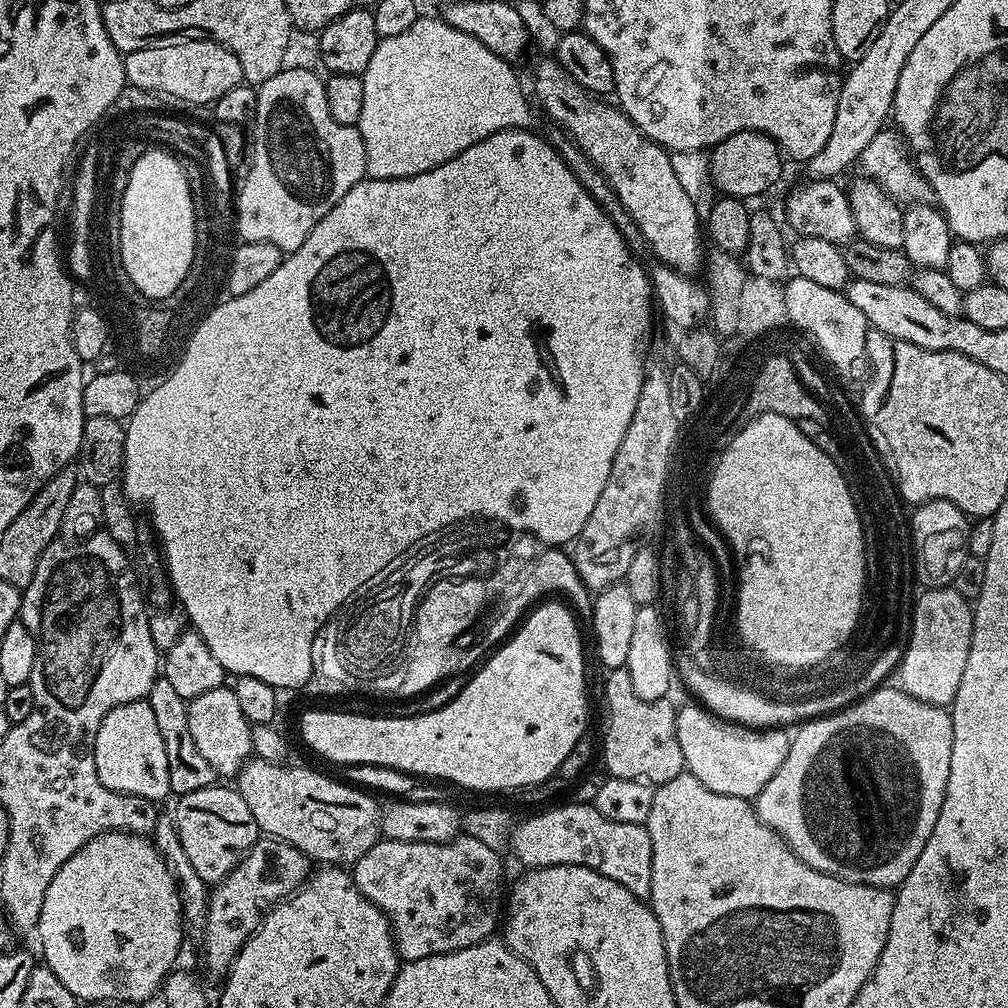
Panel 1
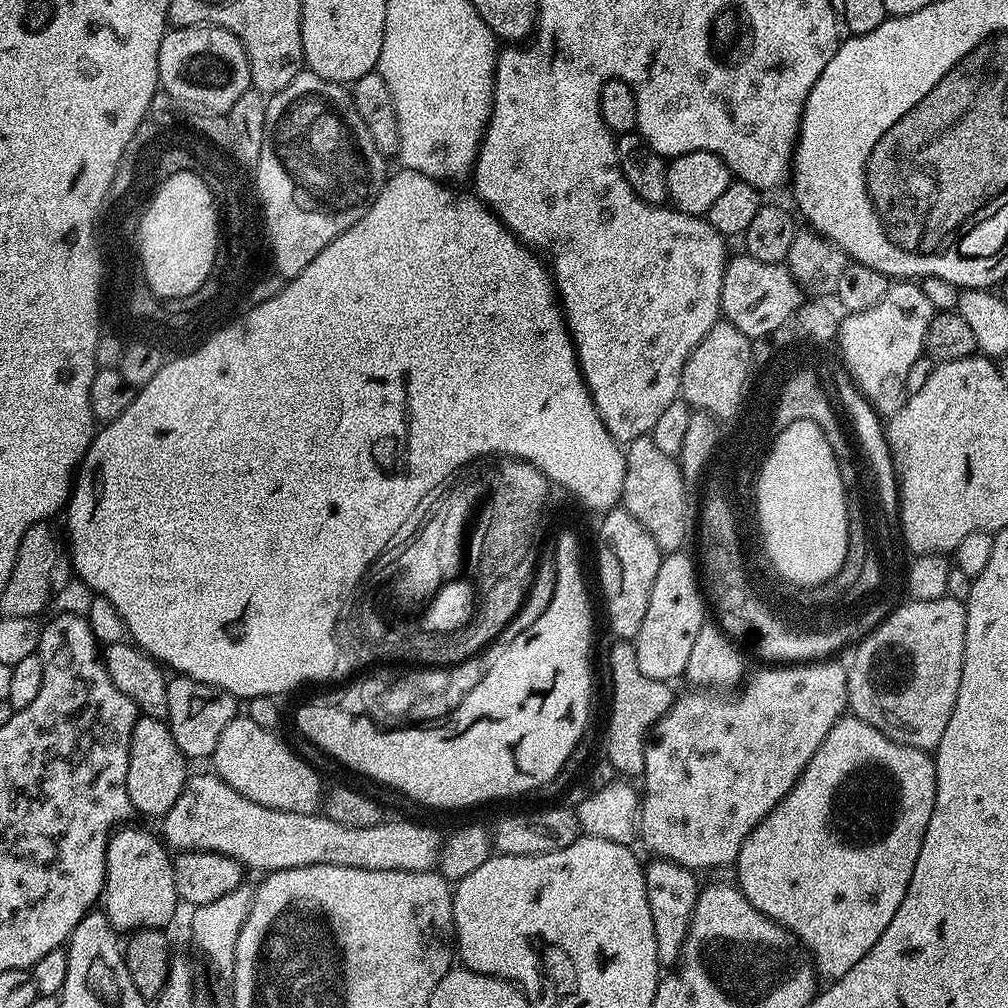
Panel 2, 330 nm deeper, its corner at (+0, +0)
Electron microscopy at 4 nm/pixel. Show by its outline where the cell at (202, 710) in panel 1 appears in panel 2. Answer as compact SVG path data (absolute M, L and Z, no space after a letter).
M237 714L222 730L218 746L214 746L210 757L215 775L226 782L242 798L258 802L270 810L286 810L294 814L315 813L322 804L321 773L304 761L296 751L282 739L276 737L273 729L263 729L252 722L246 714Z

